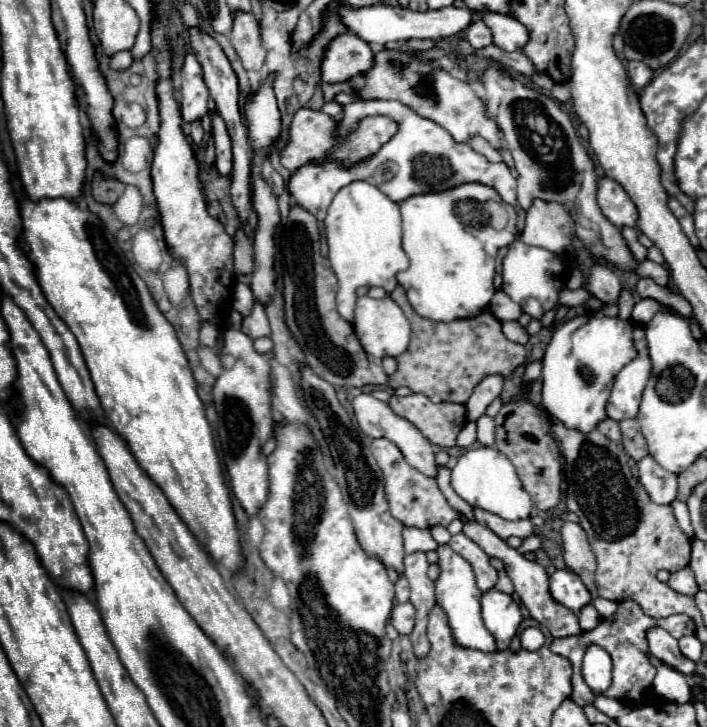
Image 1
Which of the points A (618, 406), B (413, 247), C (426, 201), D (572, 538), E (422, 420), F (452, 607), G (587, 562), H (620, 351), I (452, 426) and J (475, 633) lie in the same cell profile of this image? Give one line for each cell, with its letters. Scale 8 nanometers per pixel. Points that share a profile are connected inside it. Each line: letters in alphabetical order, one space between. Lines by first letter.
A
B C
D G
E I
F J
H

